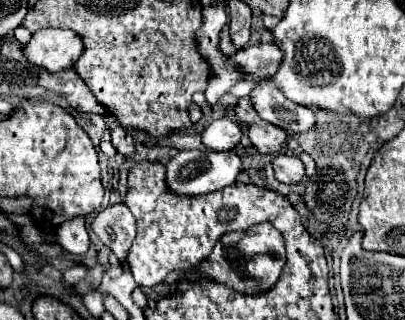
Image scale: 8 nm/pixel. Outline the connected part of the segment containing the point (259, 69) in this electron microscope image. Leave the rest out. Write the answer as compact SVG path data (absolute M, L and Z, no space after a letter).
M259 43L253 47L243 47L237 53L229 55L229 59L235 63L235 67L249 79L249 81L257 81L257 79L265 79L277 73L279 63L283 59L281 49L277 45L271 43Z

